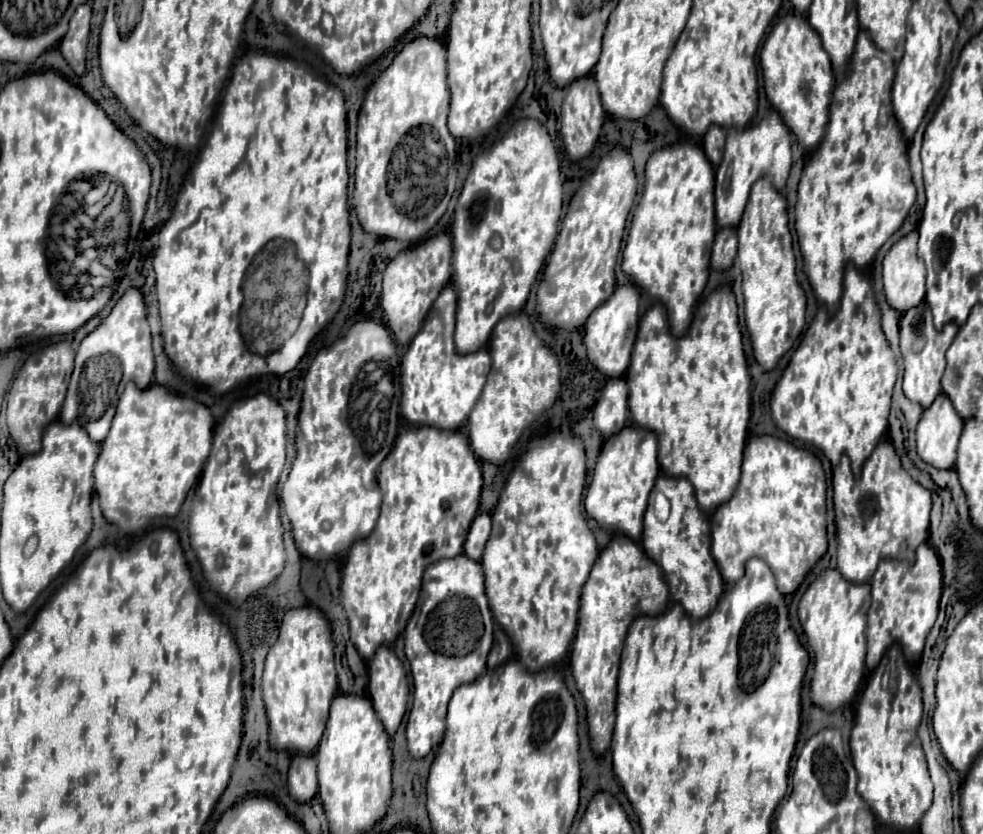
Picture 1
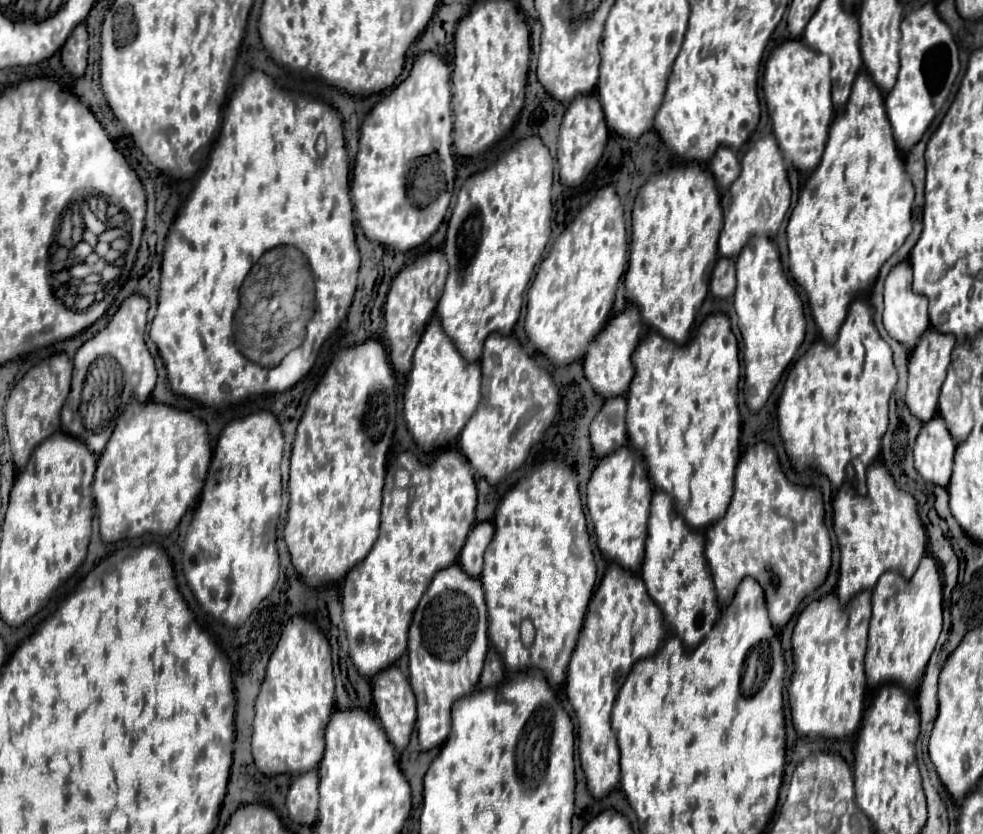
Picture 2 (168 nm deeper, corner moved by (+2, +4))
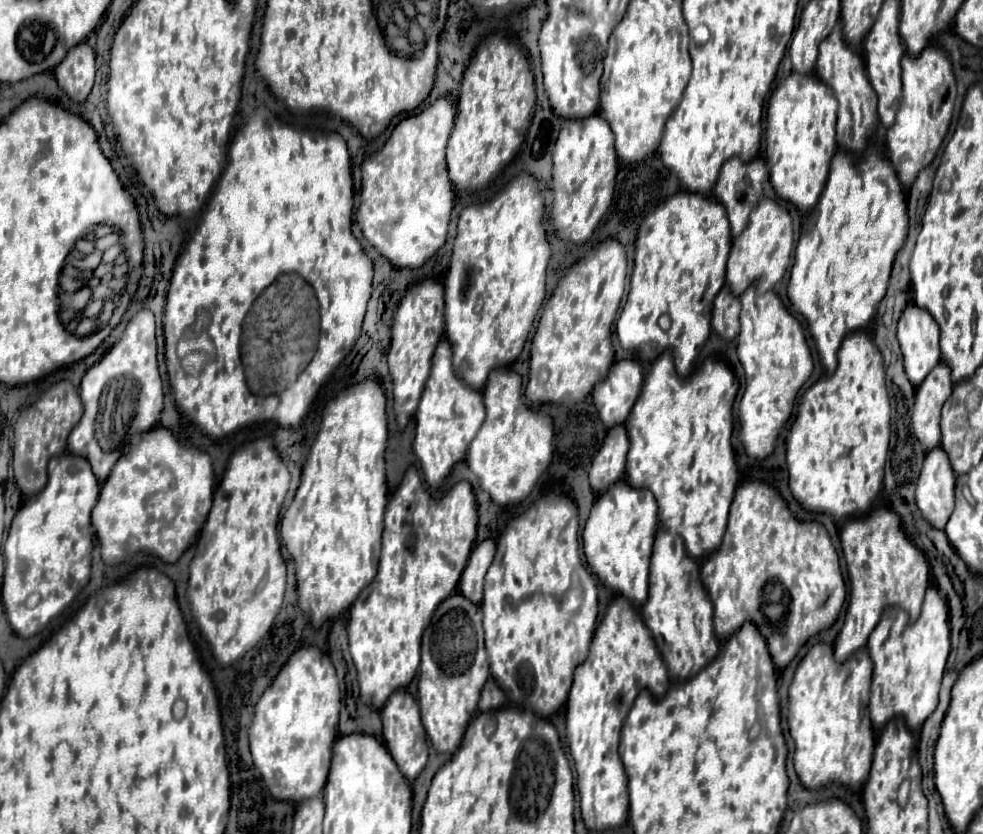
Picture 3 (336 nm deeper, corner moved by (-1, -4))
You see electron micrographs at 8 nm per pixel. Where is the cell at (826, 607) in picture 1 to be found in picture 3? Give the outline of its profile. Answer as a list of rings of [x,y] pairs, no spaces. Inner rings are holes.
[[[817,642],[801,658],[789,688],[789,732],[795,740],[795,770],[807,788],[819,788],[829,782],[839,782],[849,788],[859,788],[865,784],[875,748],[875,730],[867,710],[871,676],[873,662],[867,646],[851,654],[847,660],[837,662],[833,658],[833,646]]]

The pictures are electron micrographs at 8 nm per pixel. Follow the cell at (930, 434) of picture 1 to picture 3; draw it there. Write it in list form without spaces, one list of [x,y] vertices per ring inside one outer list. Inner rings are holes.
[[[937,446],[929,450],[923,460],[915,494],[917,506],[931,526],[945,528],[955,504],[953,488],[955,472],[949,464],[947,452],[941,446]]]

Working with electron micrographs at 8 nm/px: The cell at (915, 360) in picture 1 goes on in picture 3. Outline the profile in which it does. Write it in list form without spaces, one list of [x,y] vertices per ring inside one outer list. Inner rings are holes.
[[[939,362],[917,386],[913,408],[913,430],[925,450],[931,450],[941,442],[939,412],[943,402],[949,398],[951,392],[949,388],[953,390],[953,380],[951,370],[945,362]]]

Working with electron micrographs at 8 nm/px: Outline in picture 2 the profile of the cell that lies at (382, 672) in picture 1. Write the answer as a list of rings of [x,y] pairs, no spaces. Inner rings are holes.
[[[390,666],[372,678],[372,696],[374,696],[376,718],[380,720],[388,740],[394,744],[396,750],[404,750],[410,742],[410,734],[416,724],[416,696],[412,692],[410,682],[396,666]]]

